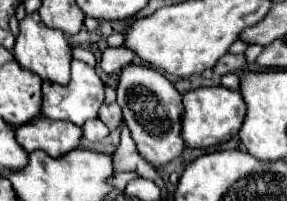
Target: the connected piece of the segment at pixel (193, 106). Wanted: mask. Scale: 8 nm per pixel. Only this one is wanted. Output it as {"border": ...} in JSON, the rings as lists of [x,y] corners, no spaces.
{"border":[[[200,86],[184,94],[182,136],[190,148],[210,148],[230,140],[242,128],[246,118],[246,104],[238,90],[224,86]]]}

